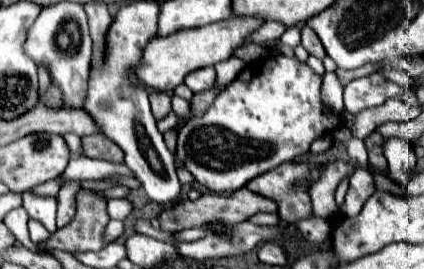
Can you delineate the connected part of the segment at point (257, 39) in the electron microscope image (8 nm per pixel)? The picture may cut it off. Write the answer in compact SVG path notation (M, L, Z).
M266 21L248 43L266 43L266 41L272 41L272 39L280 39L284 29L286 27L282 23L278 23L278 21Z

